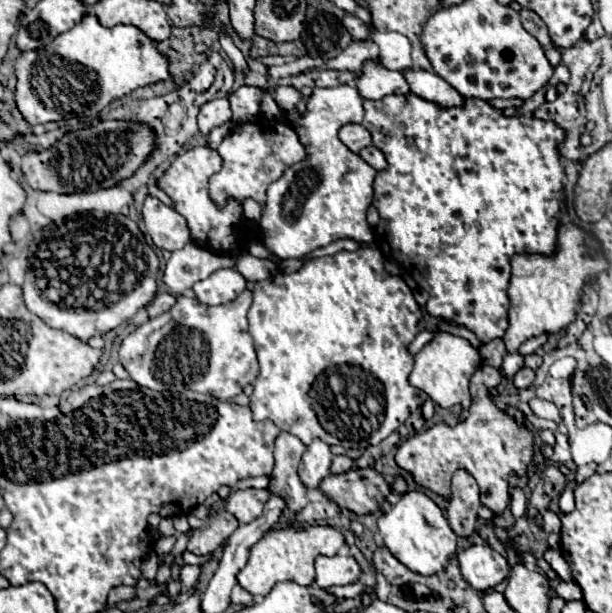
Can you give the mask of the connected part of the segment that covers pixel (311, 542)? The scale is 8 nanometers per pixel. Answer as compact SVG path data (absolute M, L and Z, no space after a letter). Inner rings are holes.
M311 525L307 529L271 529L249 551L247 565L239 571L237 581L243 589L255 597L267 595L279 581L295 581L299 585L311 585L315 581L313 561L319 555L335 555L345 545L341 531L329 525Z

